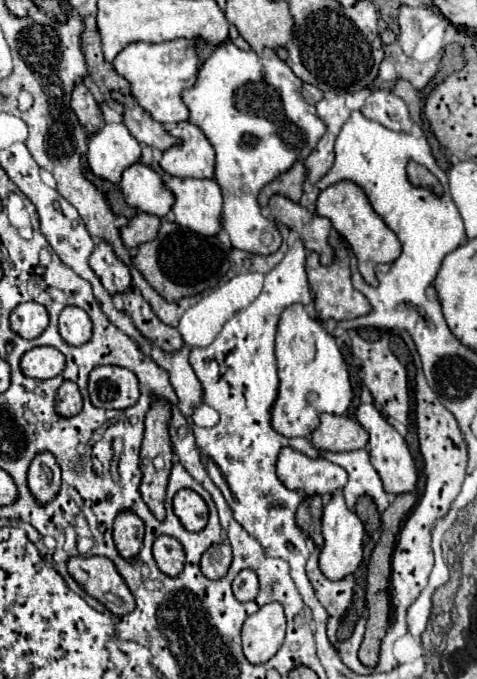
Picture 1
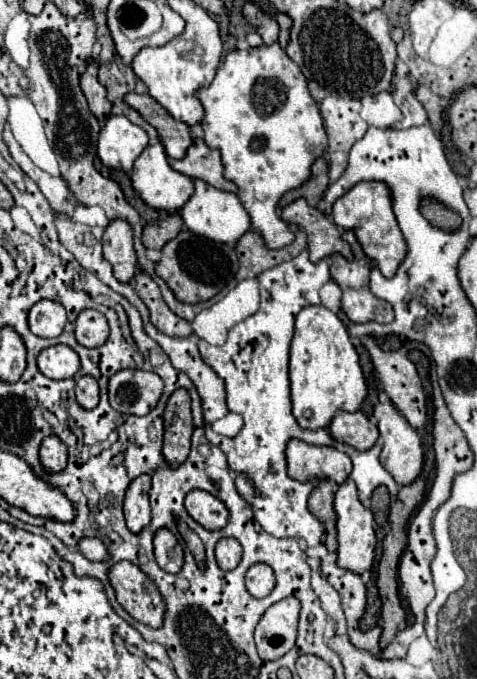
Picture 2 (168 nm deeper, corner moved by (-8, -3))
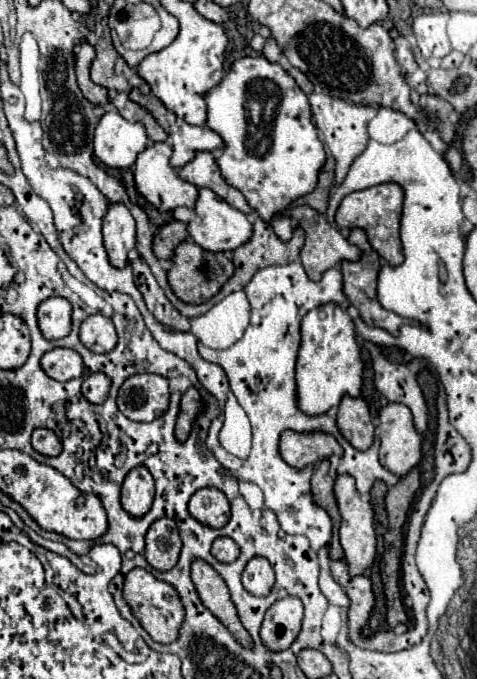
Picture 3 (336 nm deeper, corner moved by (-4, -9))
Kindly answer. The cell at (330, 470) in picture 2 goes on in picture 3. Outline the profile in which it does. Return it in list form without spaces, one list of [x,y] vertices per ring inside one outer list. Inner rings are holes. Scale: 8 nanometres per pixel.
[[[284,430],[280,436],[280,456],[294,468],[314,466],[316,462],[330,458],[332,454],[342,456],[342,446],[332,434],[326,432],[294,432]]]

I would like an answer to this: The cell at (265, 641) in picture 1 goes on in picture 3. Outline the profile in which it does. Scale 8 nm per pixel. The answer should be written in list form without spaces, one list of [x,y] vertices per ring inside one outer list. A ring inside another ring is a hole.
[[[286,596],[272,604],[262,622],[262,642],[272,650],[286,650],[298,636],[302,624],[302,602],[296,596]]]

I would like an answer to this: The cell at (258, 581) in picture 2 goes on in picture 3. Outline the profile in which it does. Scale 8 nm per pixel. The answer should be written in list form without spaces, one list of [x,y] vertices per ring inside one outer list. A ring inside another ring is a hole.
[[[262,556],[252,558],[242,572],[242,584],[254,596],[266,596],[274,584],[274,570],[270,562]]]

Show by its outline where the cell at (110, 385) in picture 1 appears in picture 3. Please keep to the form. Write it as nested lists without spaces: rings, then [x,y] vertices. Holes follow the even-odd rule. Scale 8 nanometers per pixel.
[[[134,374],[118,392],[118,408],[130,420],[152,422],[160,418],[170,404],[168,378],[158,374]]]

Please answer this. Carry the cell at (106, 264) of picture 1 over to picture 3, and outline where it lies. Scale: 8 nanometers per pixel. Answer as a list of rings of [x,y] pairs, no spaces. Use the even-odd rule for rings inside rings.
[[[122,202],[108,206],[102,234],[110,264],[116,268],[124,268],[124,264],[128,264],[128,252],[136,244],[136,226],[130,210]]]

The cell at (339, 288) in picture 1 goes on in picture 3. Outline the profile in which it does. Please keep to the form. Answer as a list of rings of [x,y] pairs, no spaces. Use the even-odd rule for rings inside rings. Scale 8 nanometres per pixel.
[[[368,256],[358,262],[344,262],[340,268],[344,276],[344,294],[360,310],[362,320],[368,326],[380,326],[392,334],[398,334],[402,318],[384,310],[376,298],[376,280],[380,268],[378,260],[372,260]]]

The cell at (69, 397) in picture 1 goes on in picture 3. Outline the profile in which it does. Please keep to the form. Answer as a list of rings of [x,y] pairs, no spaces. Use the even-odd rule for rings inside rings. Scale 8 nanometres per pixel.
[[[96,372],[96,374],[90,374],[88,378],[84,378],[84,384],[82,384],[82,394],[88,402],[92,404],[102,404],[106,398],[108,398],[108,392],[110,392],[110,384],[112,380],[102,374],[102,372]]]

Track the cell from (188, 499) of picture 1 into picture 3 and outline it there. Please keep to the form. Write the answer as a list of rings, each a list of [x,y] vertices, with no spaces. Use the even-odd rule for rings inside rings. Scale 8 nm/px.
[[[202,488],[198,490],[188,504],[190,514],[212,528],[222,528],[230,520],[230,504],[222,490],[218,488]]]

